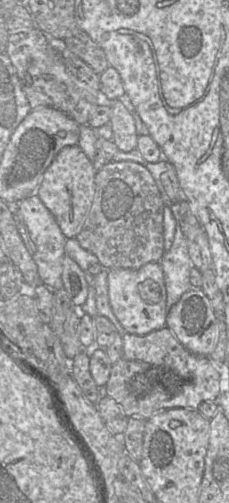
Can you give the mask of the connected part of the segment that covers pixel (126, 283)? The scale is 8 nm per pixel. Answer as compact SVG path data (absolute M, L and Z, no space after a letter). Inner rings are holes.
M159 262L148 263L138 269L109 269L108 294L111 309L126 332L145 335L166 327L167 293Z

